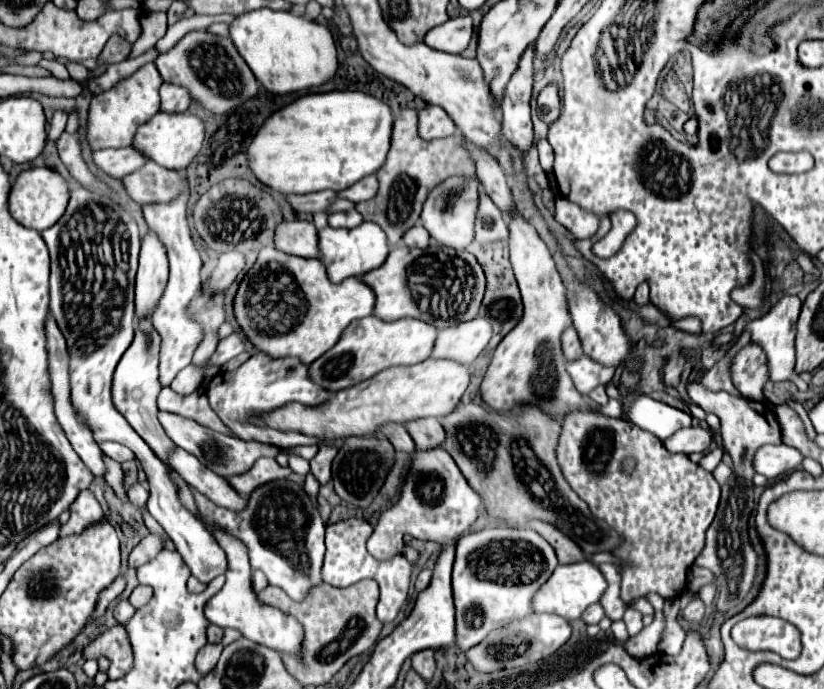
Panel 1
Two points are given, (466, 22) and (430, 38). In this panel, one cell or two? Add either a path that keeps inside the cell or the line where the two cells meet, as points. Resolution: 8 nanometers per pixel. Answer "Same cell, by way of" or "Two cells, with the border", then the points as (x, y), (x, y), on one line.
Same cell, by way of (450, 28)

